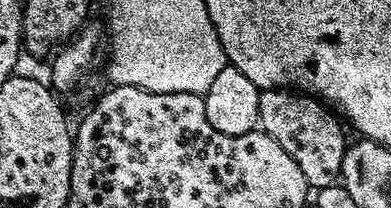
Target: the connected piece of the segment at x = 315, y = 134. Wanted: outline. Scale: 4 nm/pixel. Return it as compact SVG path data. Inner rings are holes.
M288 88L264 89L259 98L259 118L260 131L275 138L275 142L295 158L295 166L303 170L303 178L310 189L320 190L340 181L347 147L342 121L338 113L326 107L316 95Z

